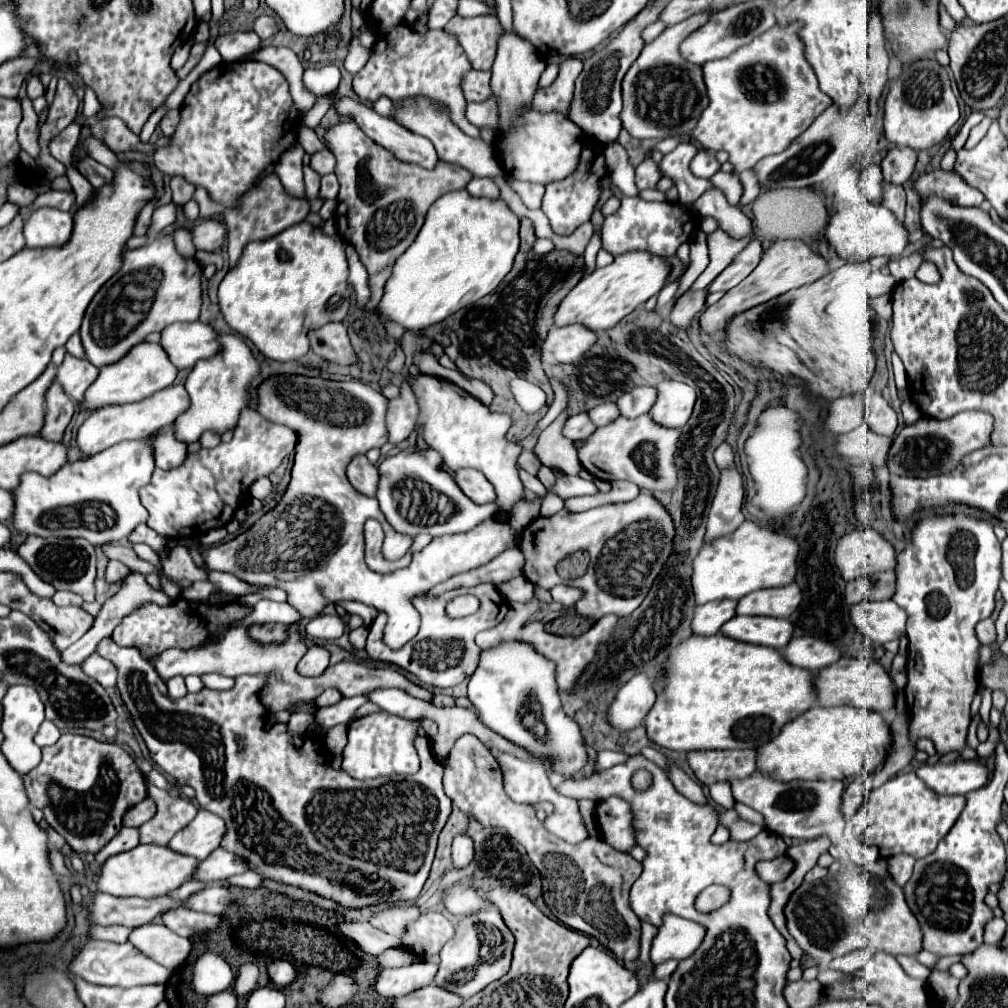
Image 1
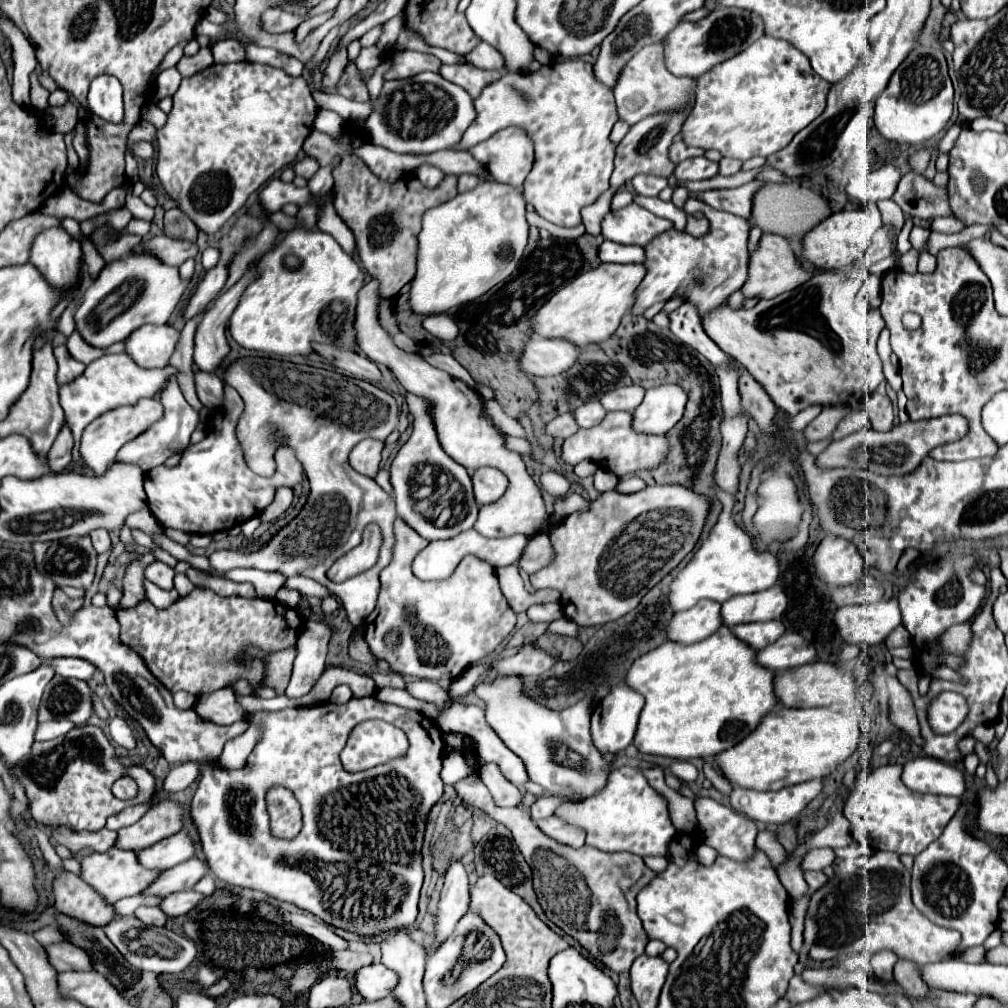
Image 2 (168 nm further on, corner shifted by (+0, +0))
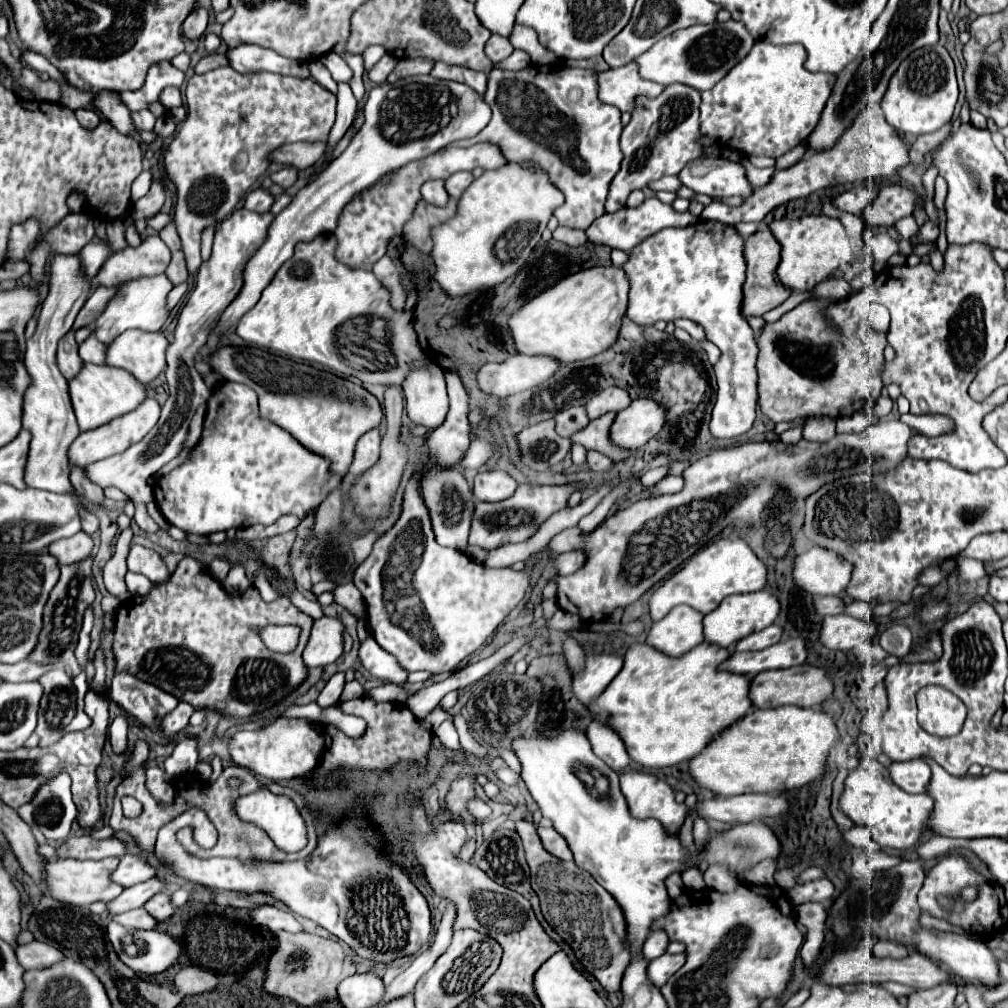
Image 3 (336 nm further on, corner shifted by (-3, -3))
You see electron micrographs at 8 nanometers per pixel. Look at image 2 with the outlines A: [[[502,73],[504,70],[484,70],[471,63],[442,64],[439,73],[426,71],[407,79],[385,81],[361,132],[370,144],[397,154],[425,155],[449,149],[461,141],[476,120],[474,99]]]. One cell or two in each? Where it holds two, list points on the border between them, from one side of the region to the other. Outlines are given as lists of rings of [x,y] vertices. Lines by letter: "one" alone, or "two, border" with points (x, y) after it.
A: two, border (438, 73), (449, 81), (461, 85), (473, 99)

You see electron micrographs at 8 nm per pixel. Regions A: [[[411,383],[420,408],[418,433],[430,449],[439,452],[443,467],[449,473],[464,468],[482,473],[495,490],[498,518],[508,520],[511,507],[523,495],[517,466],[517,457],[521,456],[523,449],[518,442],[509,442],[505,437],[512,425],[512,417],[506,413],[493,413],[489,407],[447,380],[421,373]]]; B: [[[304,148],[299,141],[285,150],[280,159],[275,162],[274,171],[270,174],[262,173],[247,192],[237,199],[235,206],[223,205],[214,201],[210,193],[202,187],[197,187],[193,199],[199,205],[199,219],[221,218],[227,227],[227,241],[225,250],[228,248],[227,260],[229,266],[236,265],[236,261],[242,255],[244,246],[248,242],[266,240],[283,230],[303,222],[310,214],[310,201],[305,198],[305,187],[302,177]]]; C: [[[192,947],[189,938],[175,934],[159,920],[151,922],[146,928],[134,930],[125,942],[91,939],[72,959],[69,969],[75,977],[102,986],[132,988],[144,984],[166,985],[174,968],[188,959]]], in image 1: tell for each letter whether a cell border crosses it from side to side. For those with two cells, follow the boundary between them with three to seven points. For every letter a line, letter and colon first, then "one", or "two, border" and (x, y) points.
A: one
B: two, border (275, 172), (283, 187), (289, 193), (304, 198)
C: two, border (128, 941), (131, 941), (155, 961), (169, 967), (172, 971)

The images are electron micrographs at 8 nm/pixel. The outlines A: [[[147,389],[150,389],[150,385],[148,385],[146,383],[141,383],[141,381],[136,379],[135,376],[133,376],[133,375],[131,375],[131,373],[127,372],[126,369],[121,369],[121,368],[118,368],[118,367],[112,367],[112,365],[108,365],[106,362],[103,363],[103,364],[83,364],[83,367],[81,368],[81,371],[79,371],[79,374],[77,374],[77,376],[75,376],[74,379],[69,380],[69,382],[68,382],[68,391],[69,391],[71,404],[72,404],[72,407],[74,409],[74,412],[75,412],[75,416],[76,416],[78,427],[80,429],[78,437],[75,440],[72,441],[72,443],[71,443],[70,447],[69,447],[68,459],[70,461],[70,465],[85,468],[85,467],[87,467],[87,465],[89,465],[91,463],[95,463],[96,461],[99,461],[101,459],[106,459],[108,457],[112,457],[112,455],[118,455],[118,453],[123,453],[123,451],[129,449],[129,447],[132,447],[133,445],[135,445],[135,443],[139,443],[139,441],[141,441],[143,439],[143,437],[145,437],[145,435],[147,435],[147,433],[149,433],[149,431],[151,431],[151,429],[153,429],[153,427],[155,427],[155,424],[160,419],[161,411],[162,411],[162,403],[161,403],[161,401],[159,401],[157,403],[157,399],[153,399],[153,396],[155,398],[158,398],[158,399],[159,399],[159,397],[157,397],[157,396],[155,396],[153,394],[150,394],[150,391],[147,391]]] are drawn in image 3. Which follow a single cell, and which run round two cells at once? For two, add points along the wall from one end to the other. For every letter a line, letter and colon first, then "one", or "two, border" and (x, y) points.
A: two, border (149, 393), (134, 409), (120, 414), (95, 428), (80, 432)

